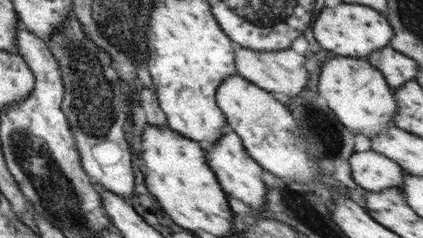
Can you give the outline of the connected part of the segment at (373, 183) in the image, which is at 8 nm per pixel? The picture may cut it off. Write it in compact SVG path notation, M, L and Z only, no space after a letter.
M374 150L353 152L348 163L352 179L368 192L378 193L388 188L399 189L406 173L398 162Z

